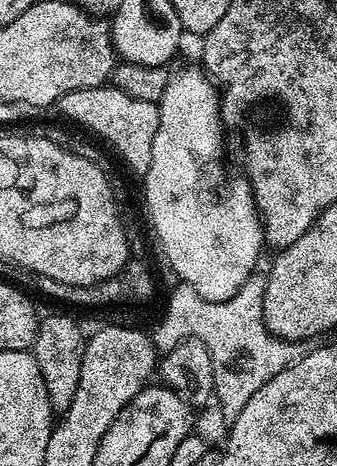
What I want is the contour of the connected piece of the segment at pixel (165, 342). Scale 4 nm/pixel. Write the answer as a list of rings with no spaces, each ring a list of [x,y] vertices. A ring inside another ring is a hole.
[[[255,274],[239,288],[238,293],[230,300],[212,302],[205,300],[200,294],[186,292],[169,293],[174,299],[174,312],[178,312],[178,320],[170,316],[166,328],[155,327],[152,332],[154,347],[159,353],[172,351],[180,342],[199,340],[208,346],[208,354],[212,358],[214,371],[214,400],[222,407],[222,416],[226,422],[232,422],[244,410],[248,398],[260,390],[280,370],[295,364],[305,356],[308,348],[305,343],[293,340],[281,340],[266,329],[264,322],[264,292],[267,277]]]

